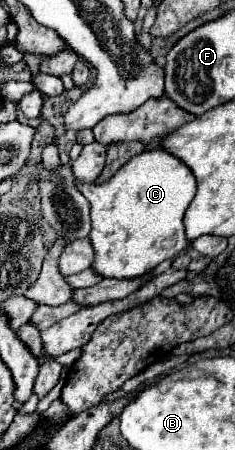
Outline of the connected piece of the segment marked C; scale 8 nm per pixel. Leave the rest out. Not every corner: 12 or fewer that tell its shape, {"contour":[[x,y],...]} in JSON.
{"contour":[[143,151],[91,203],[91,269],[137,279],[191,247],[197,181]]}

